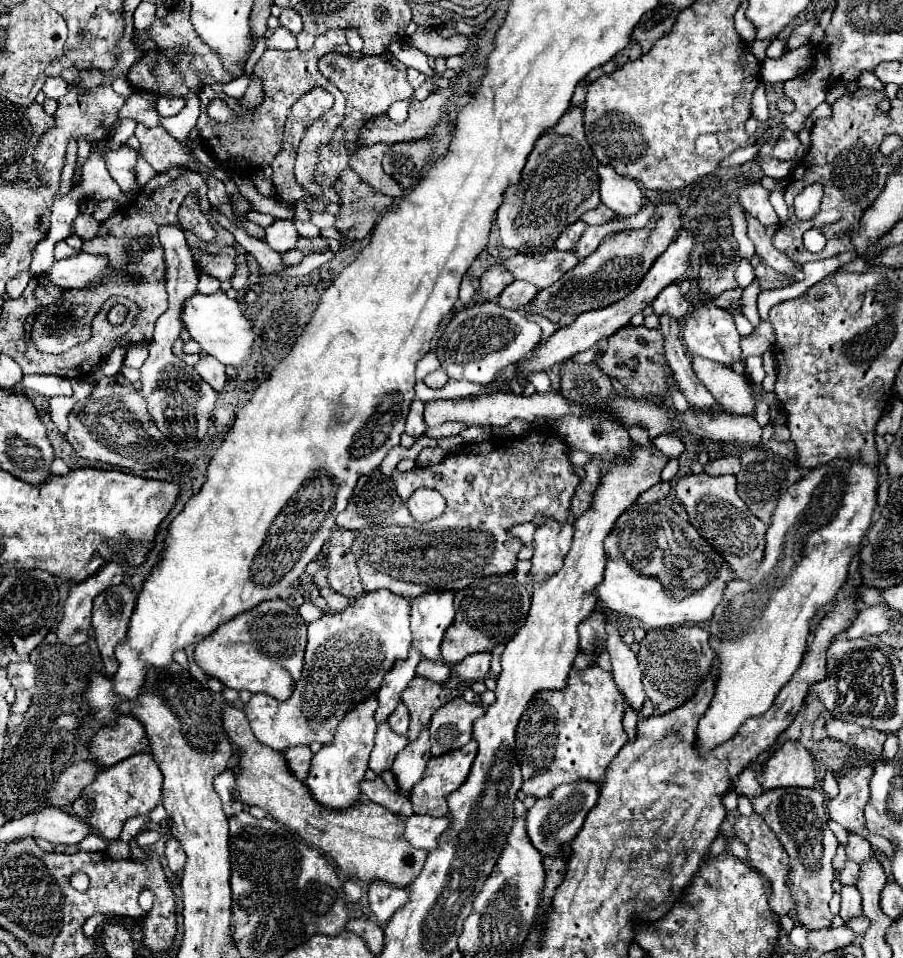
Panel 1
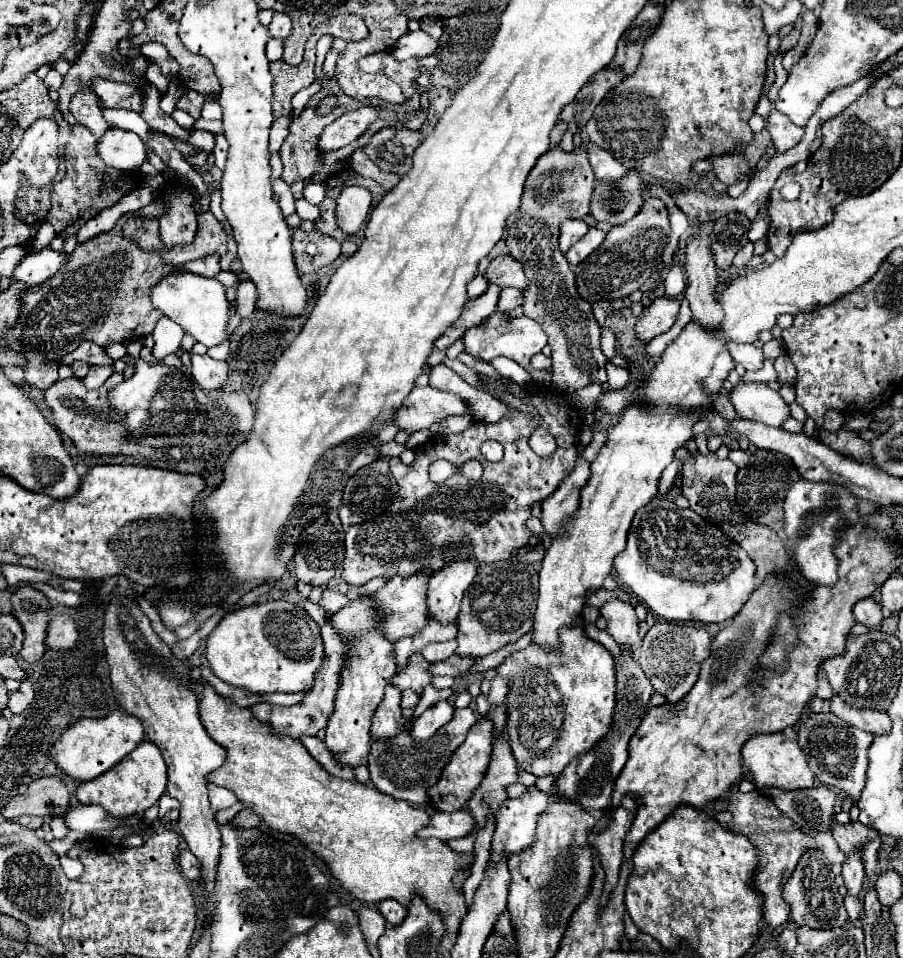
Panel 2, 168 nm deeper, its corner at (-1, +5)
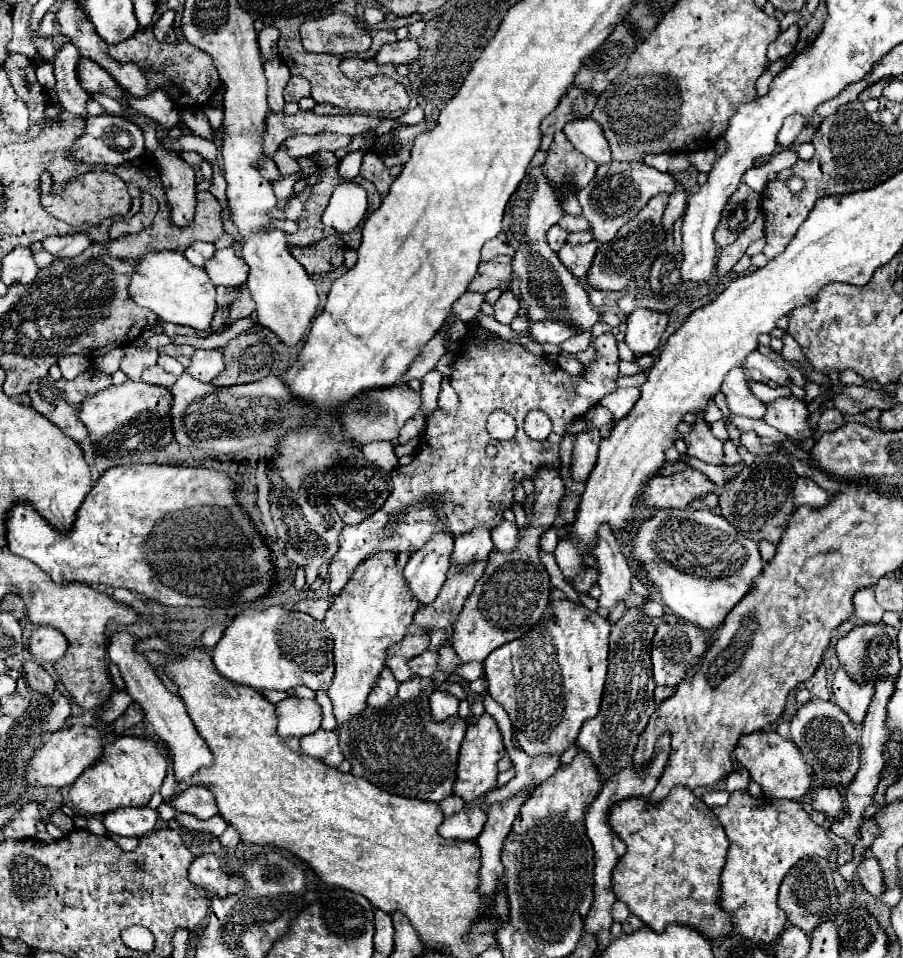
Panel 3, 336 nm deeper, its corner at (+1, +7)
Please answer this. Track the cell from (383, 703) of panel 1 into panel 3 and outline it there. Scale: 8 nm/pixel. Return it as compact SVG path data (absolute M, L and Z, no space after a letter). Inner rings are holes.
M487 560L479 562L479 564L471 564L471 568L467 568L465 572L459 572L453 568L449 572L437 600L433 604L429 604L427 608L419 608L415 612L413 624L421 626L423 630L429 630L427 626L443 626L443 628L451 626L457 620L457 616L461 614L465 598L471 592L475 580L483 574L485 564L487 564Z

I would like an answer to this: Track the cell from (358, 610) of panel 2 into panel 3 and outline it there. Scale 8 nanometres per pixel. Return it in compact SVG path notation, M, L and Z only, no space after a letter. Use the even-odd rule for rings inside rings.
M385 552L361 564L341 594L335 596L323 624L333 634L335 642L335 676L327 696L333 704L337 728L363 714L367 696L385 668L387 650L405 638L417 608L419 604L415 604L415 598L407 592L407 586L403 586L401 572L395 568L395 556L387 556Z

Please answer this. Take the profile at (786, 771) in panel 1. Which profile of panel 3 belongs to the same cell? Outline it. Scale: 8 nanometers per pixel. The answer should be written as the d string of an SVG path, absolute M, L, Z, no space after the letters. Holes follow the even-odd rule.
M761 730L755 734L741 736L735 748L735 758L751 774L751 780L761 786L765 796L797 800L811 790L811 772L805 760L801 758L799 748L791 740L779 736L775 730Z

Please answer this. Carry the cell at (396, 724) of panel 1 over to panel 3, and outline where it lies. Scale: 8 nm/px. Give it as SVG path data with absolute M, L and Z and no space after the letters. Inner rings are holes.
M443 644L439 648L435 676L413 676L411 680L399 685L395 700L391 700L383 712L367 708L359 720L351 720L347 728L337 730L339 746L343 748L345 758L351 762L351 772L355 776L361 776L397 796L431 802L439 802L451 796L457 770L457 754L465 736L467 722L459 716L451 716L445 722L433 722L429 714L429 696L435 691L435 685L440 684L441 680L447 680L459 664L461 661L451 644Z

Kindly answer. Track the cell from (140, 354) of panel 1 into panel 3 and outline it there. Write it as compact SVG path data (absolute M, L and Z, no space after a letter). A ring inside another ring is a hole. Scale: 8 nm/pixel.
M161 354L161 356L157 358L157 364L163 366L167 372L171 372L171 374L175 374L175 376L177 376L179 372L185 370L185 368L183 368L183 366L173 358L173 356L167 356L167 354Z

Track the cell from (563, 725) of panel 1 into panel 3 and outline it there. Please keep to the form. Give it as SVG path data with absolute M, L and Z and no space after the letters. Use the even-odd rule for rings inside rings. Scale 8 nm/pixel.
M557 600L553 604L553 610L555 620L535 624L533 632L527 632L527 636L513 640L503 648L497 648L483 662L485 678L489 684L487 692L509 714L515 730L515 740L519 748L525 750L529 756L563 754L575 742L575 736L579 734L583 722L599 714L603 686L607 678L607 654L611 632L607 618L587 610L585 606L575 606L569 600Z

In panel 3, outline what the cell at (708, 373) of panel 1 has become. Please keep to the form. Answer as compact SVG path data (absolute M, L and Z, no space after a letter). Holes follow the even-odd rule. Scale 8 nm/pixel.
M785 396L785 398L777 398L775 402L767 404L763 422L777 428L791 440L801 442L801 440L813 436L813 430L807 424L807 416L809 416L809 410L799 398Z

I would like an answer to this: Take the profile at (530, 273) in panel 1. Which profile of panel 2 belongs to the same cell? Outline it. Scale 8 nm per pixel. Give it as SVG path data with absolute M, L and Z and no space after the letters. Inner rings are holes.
M509 254L493 258L489 268L485 270L485 278L489 284L497 284L499 288L511 286L511 288L523 290L527 286L527 280L525 280L525 274L523 274L519 262L509 258Z

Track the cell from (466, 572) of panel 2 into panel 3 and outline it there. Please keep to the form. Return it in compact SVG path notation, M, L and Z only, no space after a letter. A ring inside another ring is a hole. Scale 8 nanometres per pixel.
M475 528L475 532L455 538L451 552L451 568L467 568L469 564L483 562L493 550L491 532L487 528Z

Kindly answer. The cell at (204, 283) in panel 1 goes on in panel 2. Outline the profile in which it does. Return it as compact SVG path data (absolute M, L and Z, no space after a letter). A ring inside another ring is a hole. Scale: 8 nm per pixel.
M209 254L205 258L199 258L197 262L187 262L183 268L193 270L193 274L199 274L199 276L205 276L205 278L215 278L217 272L221 270L219 262L221 262L219 254Z

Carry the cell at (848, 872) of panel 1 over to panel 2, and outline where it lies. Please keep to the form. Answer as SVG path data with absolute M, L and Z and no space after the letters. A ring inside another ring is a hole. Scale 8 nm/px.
M757 790L743 794L743 792L733 792L729 796L729 812L733 814L733 830L741 832L749 838L749 842L757 848L757 858L759 858L759 866L753 874L753 888L763 894L763 918L771 928L777 928L781 924L787 922L789 918L789 904L783 900L781 892L785 882L789 880L791 872L795 870L799 858L803 856L805 850L815 848L821 850L829 862L839 862L843 864L845 854L841 852L841 848L837 846L837 842L833 840L831 832L817 832L817 834L807 834L803 832L795 822L791 822L785 814L781 814L781 810L777 810L777 806L773 806L771 798L767 798L765 794L759 794Z

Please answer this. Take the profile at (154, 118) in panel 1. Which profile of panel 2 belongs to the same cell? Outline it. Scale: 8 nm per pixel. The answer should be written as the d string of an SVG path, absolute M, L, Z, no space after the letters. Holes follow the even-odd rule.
M93 78L93 92L101 98L103 108L127 108L141 112L141 94L135 86L125 86L125 82L113 82L105 78Z

